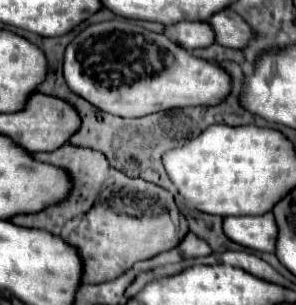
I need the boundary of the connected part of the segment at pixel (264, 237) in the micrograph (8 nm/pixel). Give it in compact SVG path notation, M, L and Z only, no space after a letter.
M271 212L263 216L227 216L223 218L223 232L229 240L259 252L275 250L275 222Z

